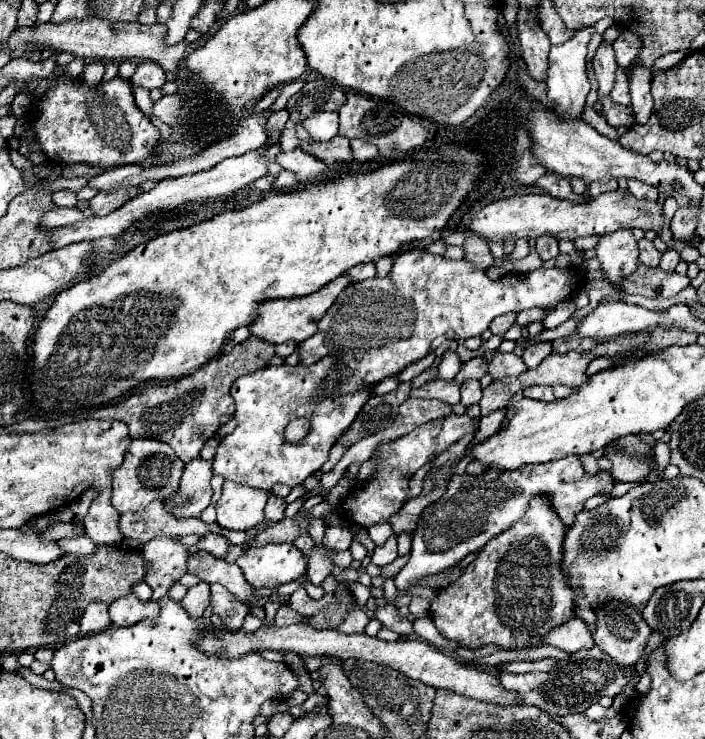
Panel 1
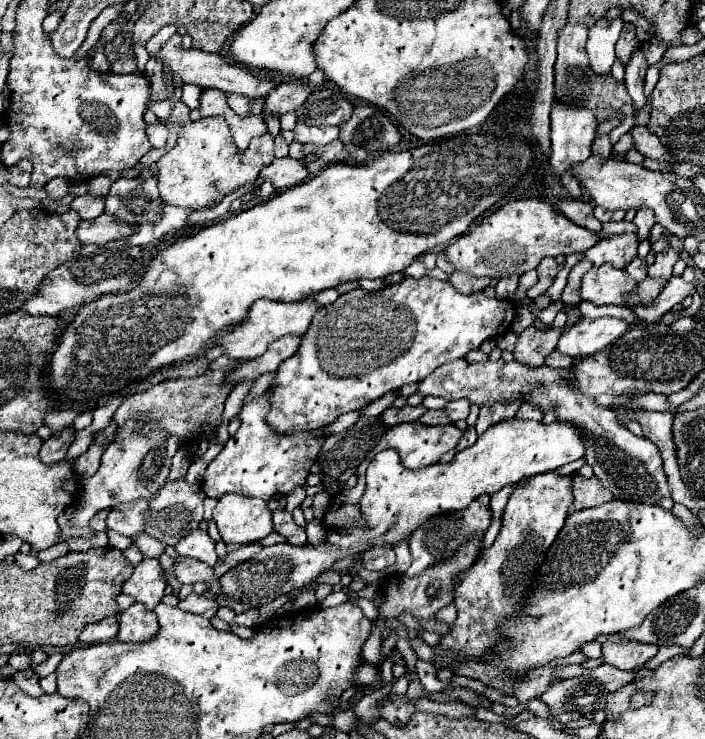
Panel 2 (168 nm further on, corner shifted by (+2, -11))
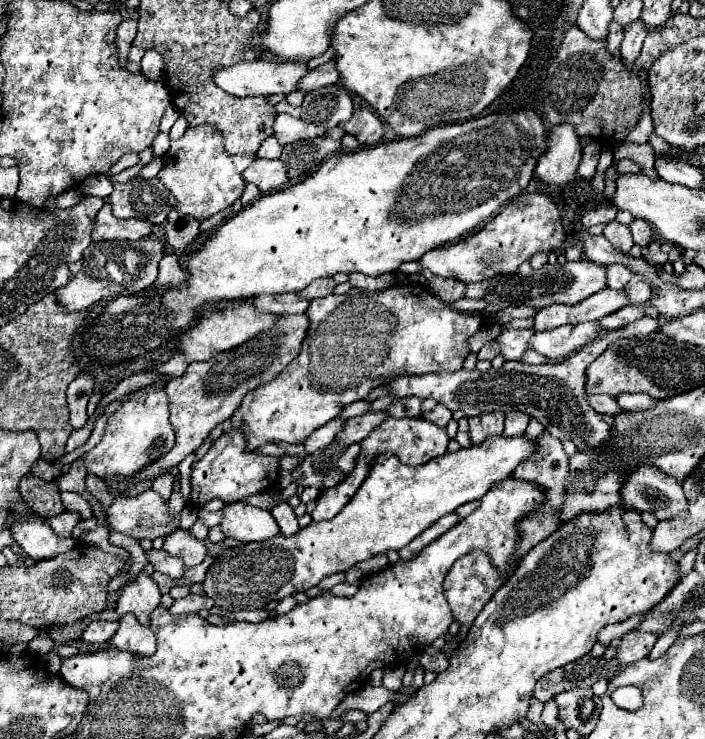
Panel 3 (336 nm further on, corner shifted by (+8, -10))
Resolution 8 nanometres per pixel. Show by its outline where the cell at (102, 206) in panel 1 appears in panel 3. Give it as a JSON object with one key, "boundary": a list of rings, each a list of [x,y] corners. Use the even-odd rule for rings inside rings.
{"boundary":[[[136,176],[124,184],[114,184],[110,206],[116,218],[140,218],[152,224],[164,224],[172,210],[172,194],[164,190],[158,178]]]}

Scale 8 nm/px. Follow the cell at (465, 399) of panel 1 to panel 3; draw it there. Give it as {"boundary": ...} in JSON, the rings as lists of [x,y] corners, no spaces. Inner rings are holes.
{"boundary":[[[436,404],[436,408],[424,418],[428,418],[430,422],[434,422],[438,426],[446,426],[452,420],[452,410],[448,410],[444,404]]]}

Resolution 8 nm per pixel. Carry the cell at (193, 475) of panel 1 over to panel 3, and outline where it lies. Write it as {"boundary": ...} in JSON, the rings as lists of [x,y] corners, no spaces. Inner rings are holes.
{"boundary":[[[154,490],[136,498],[114,498],[106,520],[114,532],[136,540],[162,538],[180,528],[180,514],[170,514],[168,502]]]}

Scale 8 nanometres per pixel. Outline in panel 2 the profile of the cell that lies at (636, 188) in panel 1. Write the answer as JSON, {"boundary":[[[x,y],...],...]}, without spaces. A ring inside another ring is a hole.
{"boundary":[[[646,207],[644,209],[638,209],[638,213],[634,217],[634,225],[638,227],[638,239],[640,241],[648,239],[650,229],[654,227],[654,213],[650,209],[646,209]]]}

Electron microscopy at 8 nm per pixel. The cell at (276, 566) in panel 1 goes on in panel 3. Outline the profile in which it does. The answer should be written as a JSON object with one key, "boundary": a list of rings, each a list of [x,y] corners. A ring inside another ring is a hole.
{"boundary":[[[488,436],[482,444],[446,452],[432,462],[416,468],[404,466],[394,454],[386,452],[372,460],[368,478],[354,498],[332,520],[312,522],[294,536],[274,536],[262,542],[242,544],[224,550],[210,566],[202,586],[216,606],[230,612],[264,608],[268,602],[282,600],[296,592],[306,592],[322,578],[346,572],[354,564],[388,550],[408,546],[428,526],[458,506],[480,500],[496,482],[512,476],[518,464],[538,448],[536,440],[522,436]]]}

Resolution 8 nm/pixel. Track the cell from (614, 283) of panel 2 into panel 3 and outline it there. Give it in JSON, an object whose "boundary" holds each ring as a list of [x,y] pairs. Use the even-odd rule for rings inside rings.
{"boundary":[[[580,260],[580,262],[566,262],[566,264],[546,264],[540,270],[534,270],[532,276],[524,278],[520,274],[502,274],[484,282],[474,282],[468,284],[466,298],[486,298],[492,304],[502,306],[506,304],[526,304],[526,306],[536,306],[544,308],[550,304],[578,304],[584,298],[600,292],[606,288],[606,268],[590,262],[590,260]]]}

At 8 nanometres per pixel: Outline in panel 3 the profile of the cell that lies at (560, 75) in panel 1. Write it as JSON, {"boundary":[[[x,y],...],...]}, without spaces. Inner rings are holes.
{"boundary":[[[558,124],[548,128],[548,146],[544,154],[538,158],[536,176],[552,186],[562,186],[572,182],[576,176],[576,168],[582,158],[580,136],[576,134],[572,124]]]}

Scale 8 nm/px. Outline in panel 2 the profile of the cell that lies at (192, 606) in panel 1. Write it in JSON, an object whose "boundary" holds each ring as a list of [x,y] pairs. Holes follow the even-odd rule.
{"boundary":[[[190,593],[186,599],[182,599],[182,601],[178,603],[178,607],[180,607],[182,611],[194,613],[194,615],[202,615],[202,617],[210,619],[210,617],[216,615],[216,611],[218,611],[220,605],[218,605],[214,599],[208,599],[208,597],[198,595],[198,593]]]}

